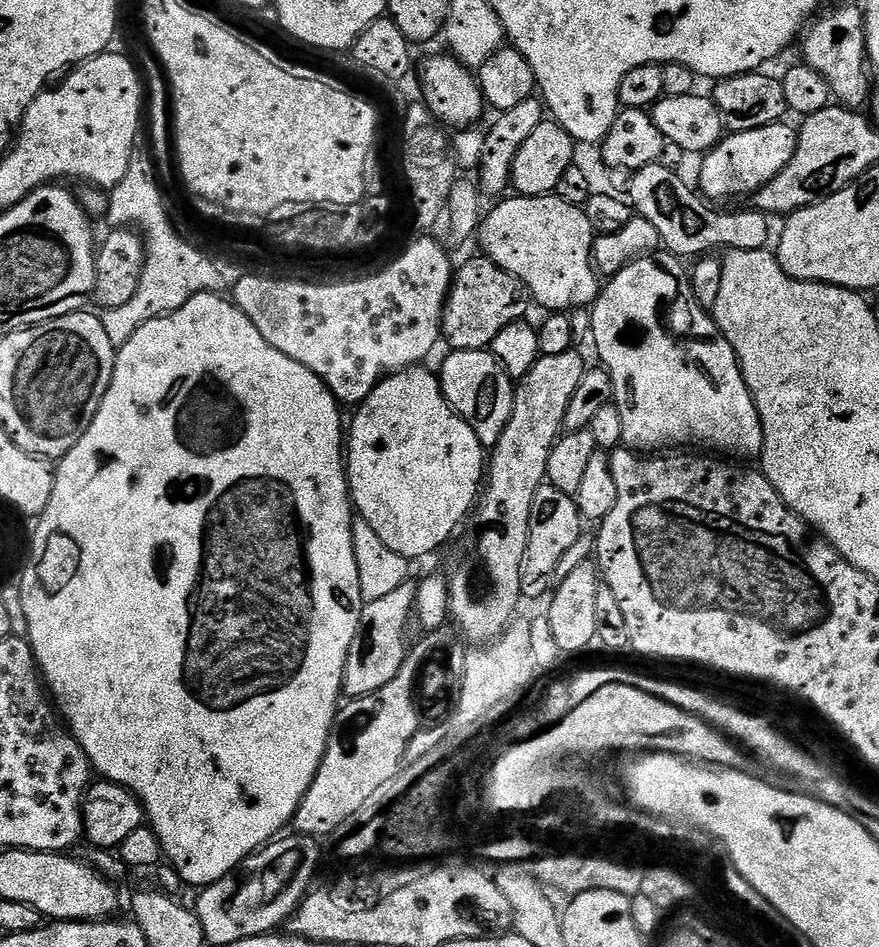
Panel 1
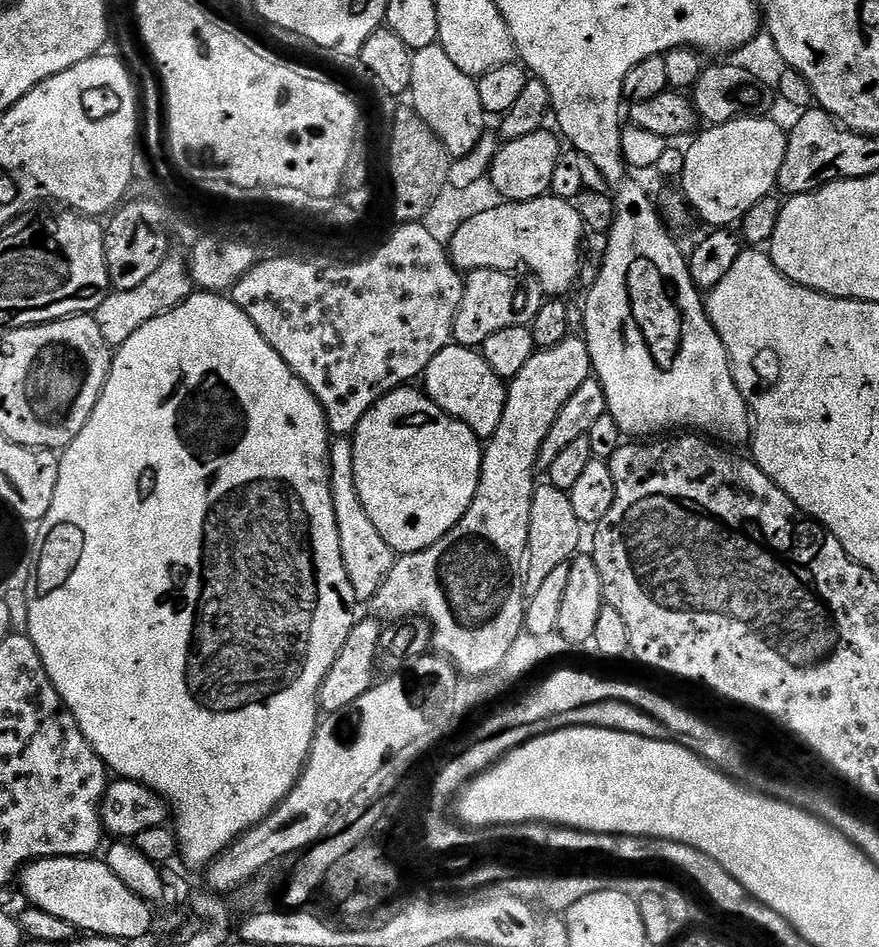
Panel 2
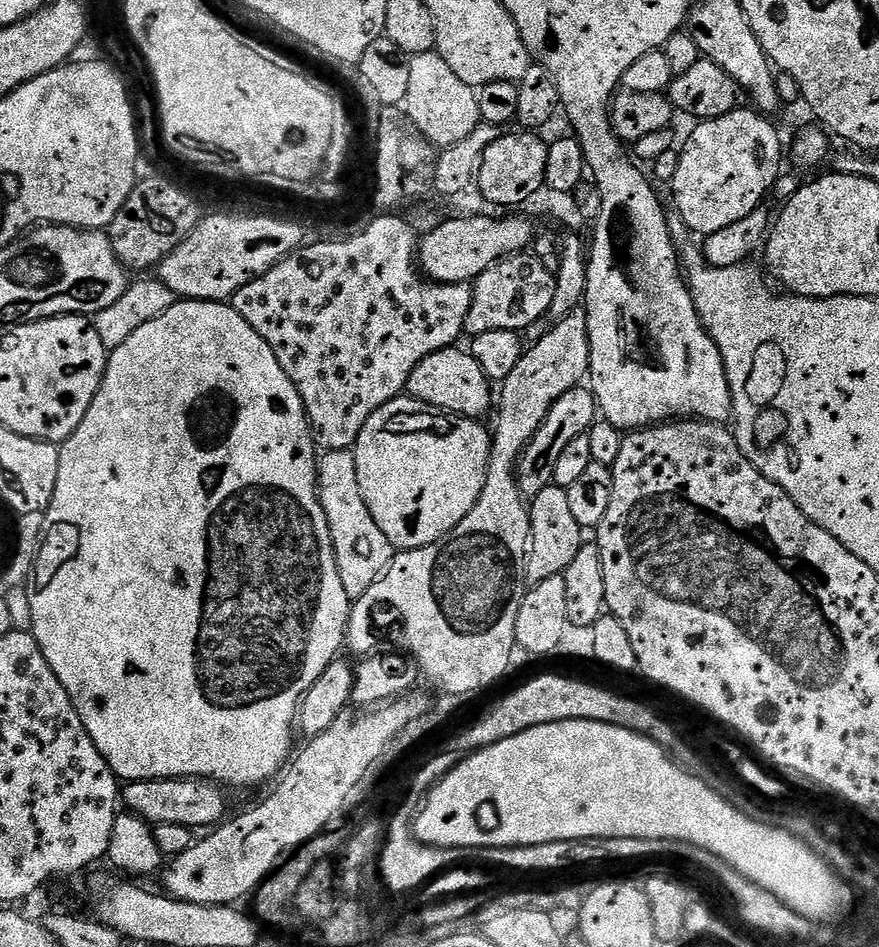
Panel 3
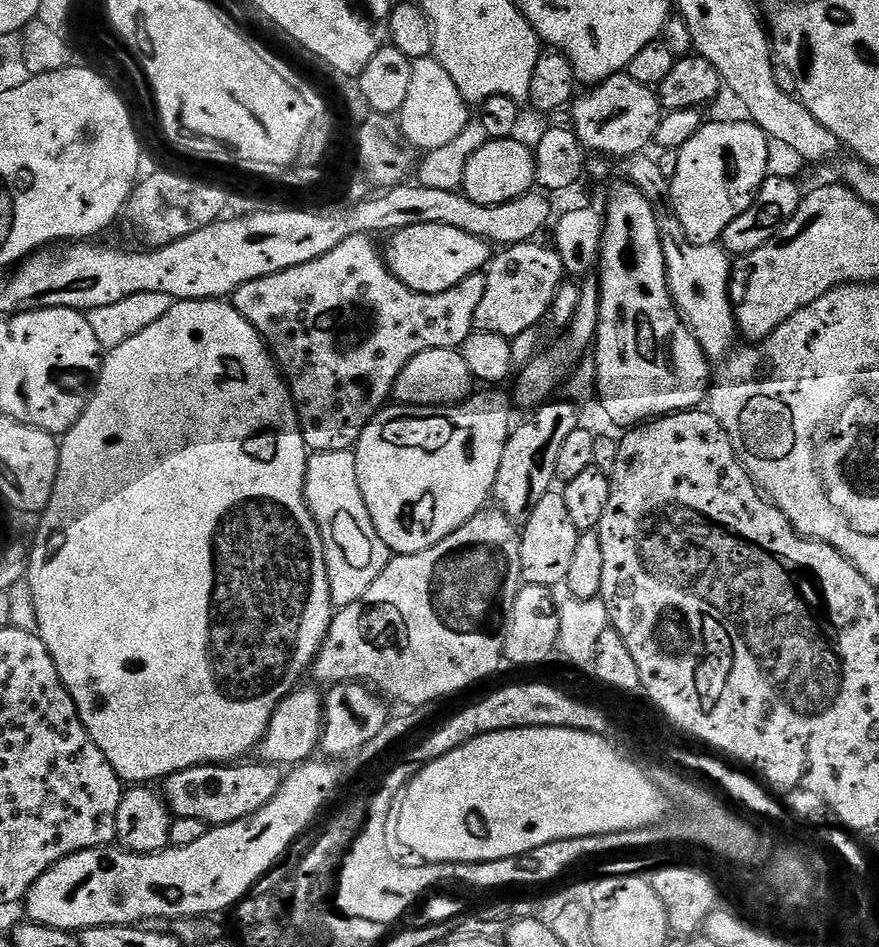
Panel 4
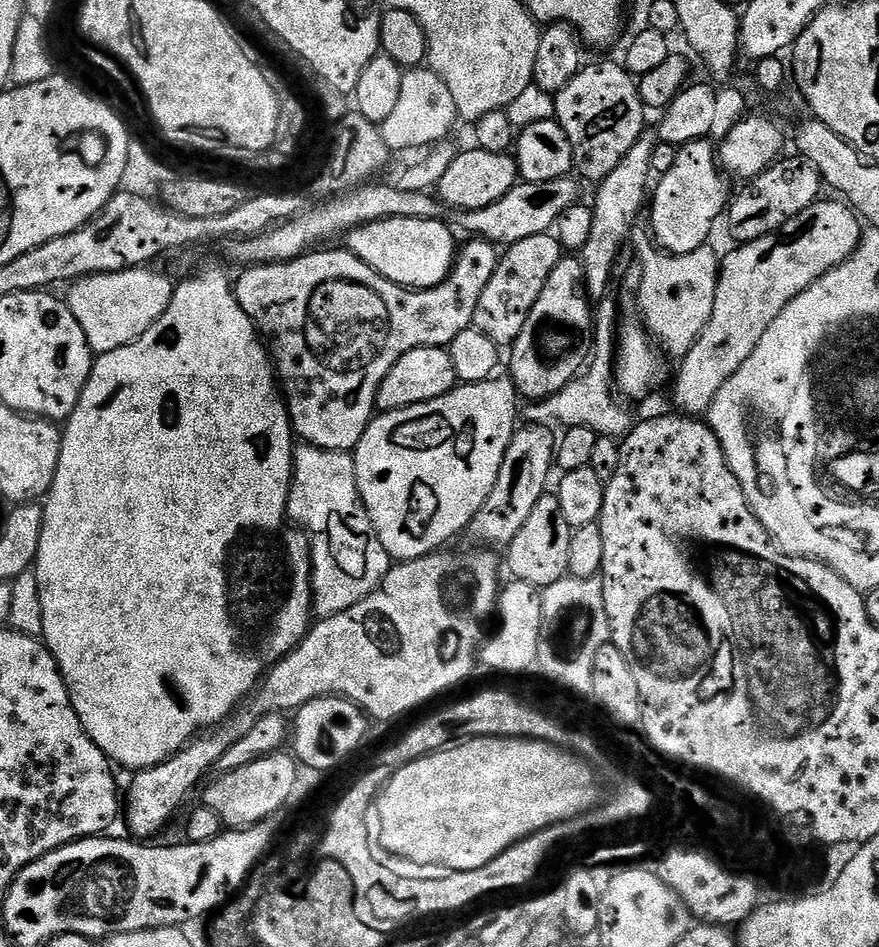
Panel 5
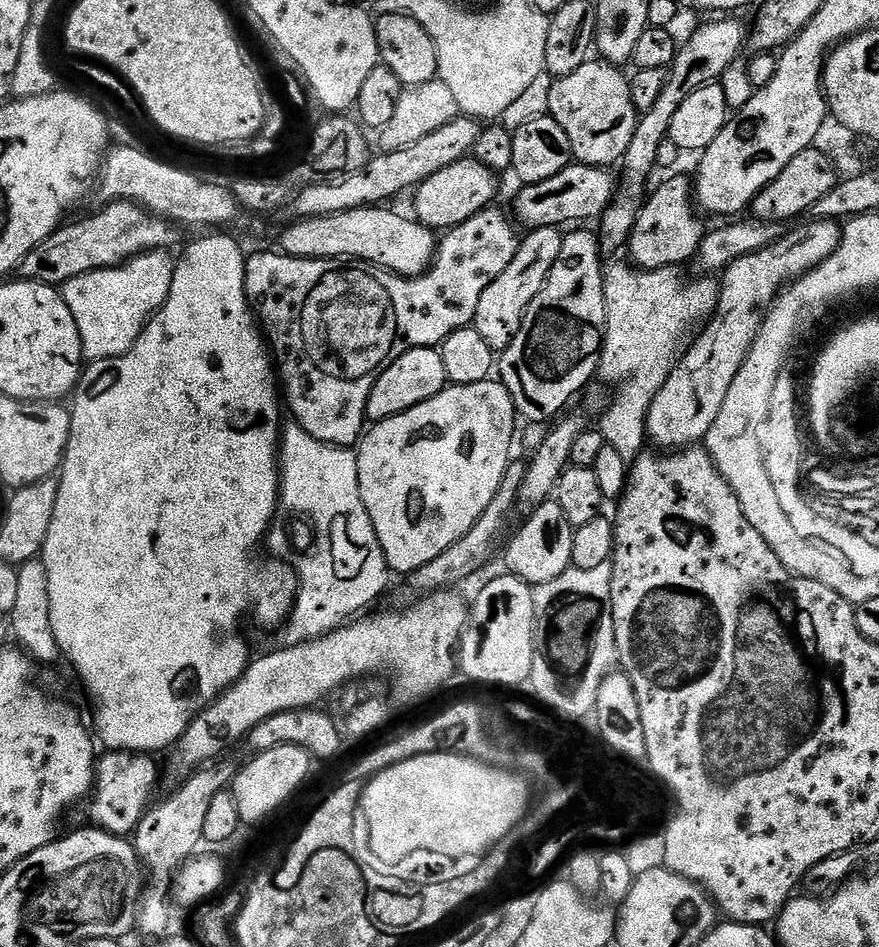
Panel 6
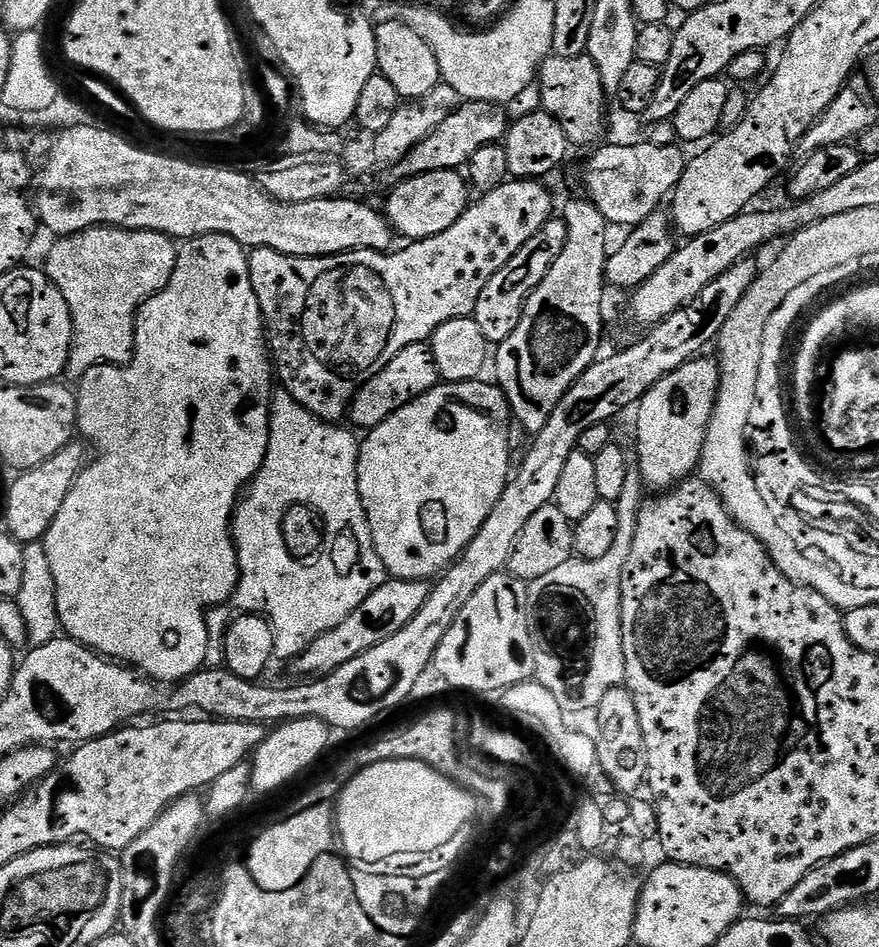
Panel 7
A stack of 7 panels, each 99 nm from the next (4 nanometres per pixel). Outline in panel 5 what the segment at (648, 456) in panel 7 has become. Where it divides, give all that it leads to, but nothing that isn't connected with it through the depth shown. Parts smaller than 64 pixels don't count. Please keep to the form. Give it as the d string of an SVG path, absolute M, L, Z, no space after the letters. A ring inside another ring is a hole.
M827 198L817 200L809 208L797 214L793 220L780 227L780 231L772 232L769 236L763 236L749 244L740 244L737 252L730 253L728 257L725 255L721 259L712 321L694 342L690 352L679 361L680 374L677 378L675 375L674 378L676 404L680 407L677 409L681 413L707 413L723 387L752 357L758 342L762 342L762 338L768 333L772 323L782 314L782 310L786 310L786 306L794 302L798 294L814 286L814 282L818 282L828 272L834 271L855 255L862 237L861 217L857 216L847 203L836 200L827 200Z

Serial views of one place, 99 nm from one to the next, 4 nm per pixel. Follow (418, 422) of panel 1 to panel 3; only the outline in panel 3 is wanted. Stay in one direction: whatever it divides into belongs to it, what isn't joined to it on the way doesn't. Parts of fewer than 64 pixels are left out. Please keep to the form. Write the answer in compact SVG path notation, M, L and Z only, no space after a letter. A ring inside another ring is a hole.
M401 394L372 413L366 426L362 426L362 434L358 434L354 449L356 469L358 470L358 487L362 490L362 498L366 498L366 510L370 510L370 518L374 518L374 522L378 522L378 530L382 530L382 534L386 534L393 549L407 550L430 546L441 540L446 534L450 534L450 530L454 530L454 526L458 526L458 522L462 522L462 518L466 518L466 514L470 514L474 502L478 502L478 494L482 494L482 486L486 482L488 459L492 453L492 438L489 429L487 427L484 429L480 424L483 423L479 419L470 416L454 416L432 404L423 404L421 400L414 400L407 394Z

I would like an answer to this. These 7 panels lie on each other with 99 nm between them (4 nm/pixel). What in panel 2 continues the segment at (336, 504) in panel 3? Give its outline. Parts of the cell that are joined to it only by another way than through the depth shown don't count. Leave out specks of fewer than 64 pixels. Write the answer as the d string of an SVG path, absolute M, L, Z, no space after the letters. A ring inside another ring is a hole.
M336 438L331 441L331 445L328 464L332 467L332 497L338 522L338 540L342 546L342 562L346 566L350 586L354 586L357 601L371 602L386 582L390 570L396 565L398 556L386 542L386 538L378 534L374 522L370 522L370 514L366 514L366 506L362 506L362 498L358 498L358 486L354 482L354 450L351 439Z

